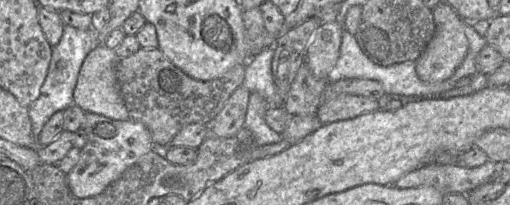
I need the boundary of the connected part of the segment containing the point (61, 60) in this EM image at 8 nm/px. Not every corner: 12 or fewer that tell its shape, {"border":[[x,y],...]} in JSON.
{"border":[[64,25],[40,95],[28,107],[37,139],[74,104],[81,65],[99,44],[92,28]]}

